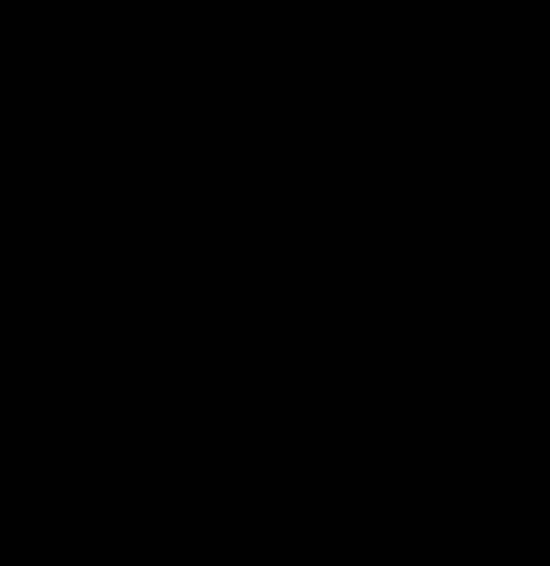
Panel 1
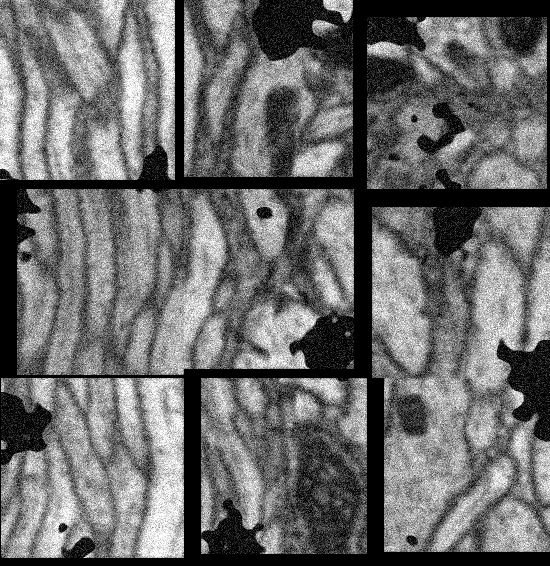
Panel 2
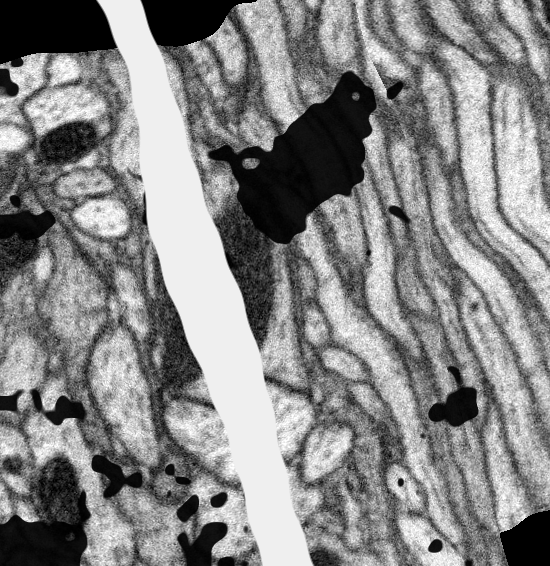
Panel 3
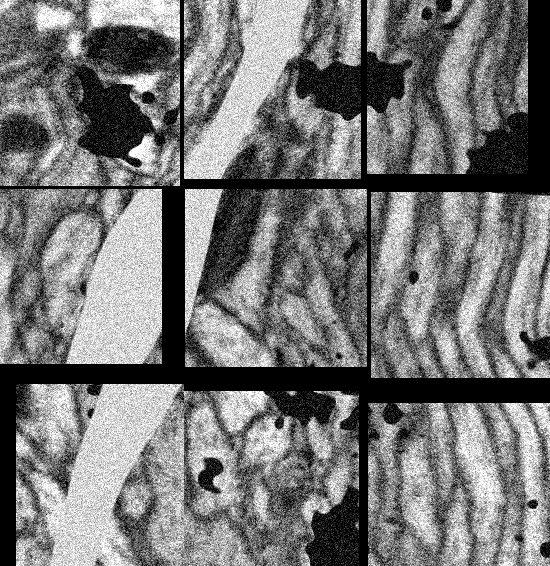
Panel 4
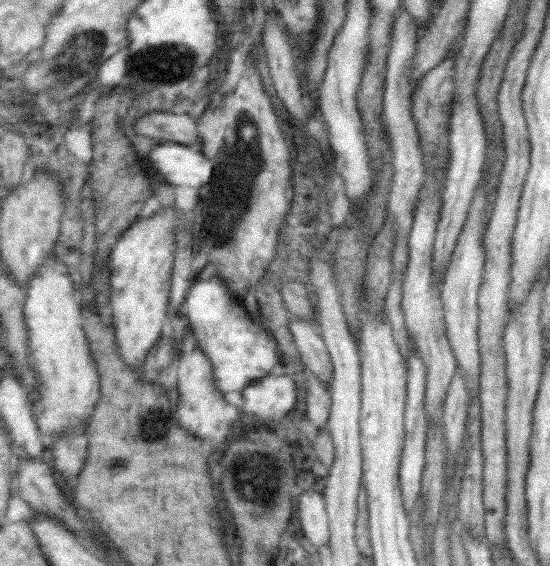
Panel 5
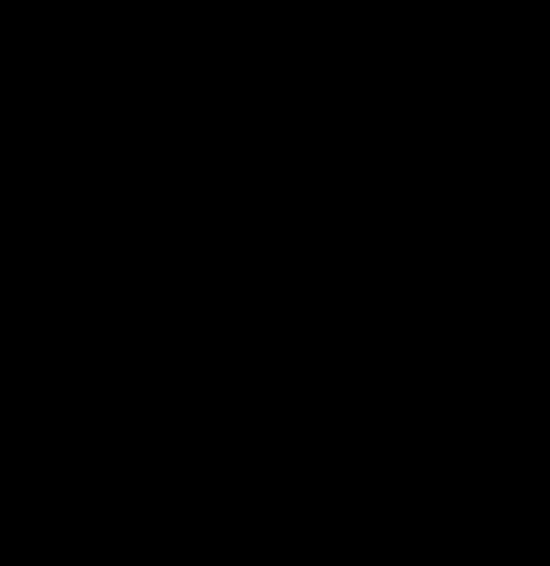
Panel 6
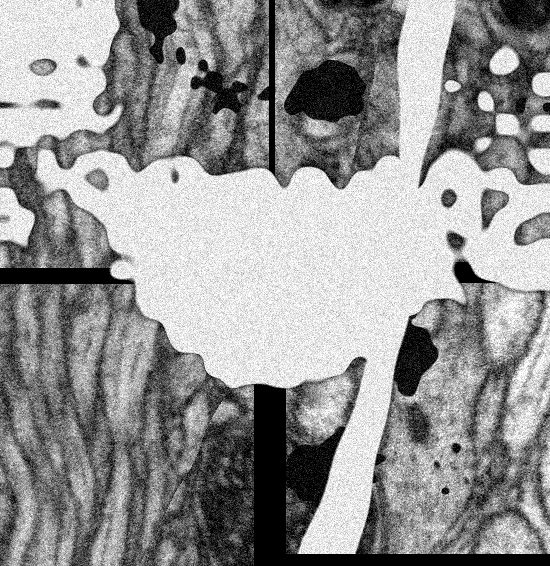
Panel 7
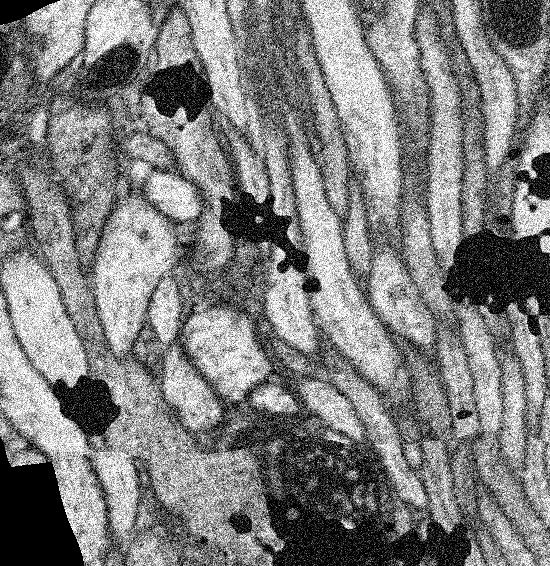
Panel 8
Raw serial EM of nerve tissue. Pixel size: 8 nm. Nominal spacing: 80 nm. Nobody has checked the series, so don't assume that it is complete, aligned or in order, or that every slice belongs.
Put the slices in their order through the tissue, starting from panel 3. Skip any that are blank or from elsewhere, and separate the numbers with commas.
3, 4, 5, 2, 7, 8

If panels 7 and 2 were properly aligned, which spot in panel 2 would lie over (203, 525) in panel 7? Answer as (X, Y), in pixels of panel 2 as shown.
(298, 528)

